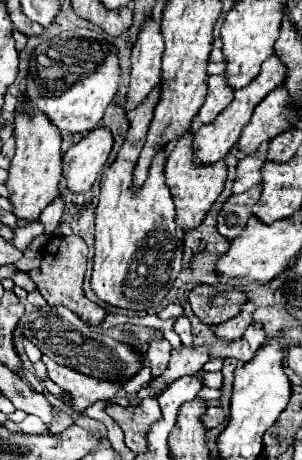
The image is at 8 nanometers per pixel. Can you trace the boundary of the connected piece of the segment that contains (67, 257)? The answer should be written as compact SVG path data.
M58 236L58 238L52 238L44 246L42 266L38 270L30 270L28 276L36 282L38 290L42 292L42 296L46 298L50 306L66 306L80 320L88 322L90 326L98 326L104 322L108 312L84 296L82 282L84 282L84 272L86 272L86 260L88 260L88 246L80 236L64 236L64 238Z

